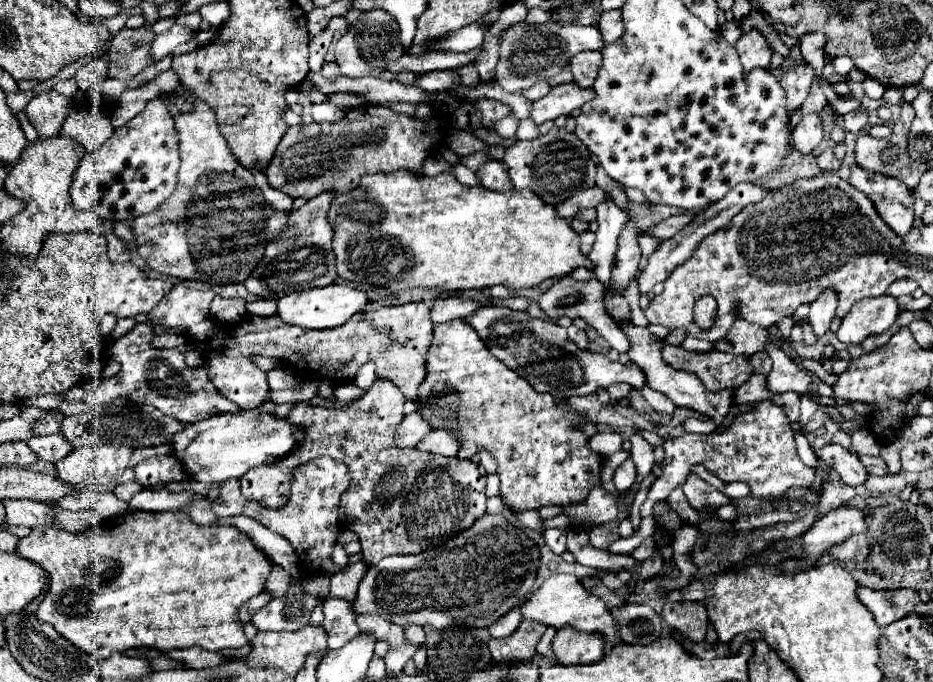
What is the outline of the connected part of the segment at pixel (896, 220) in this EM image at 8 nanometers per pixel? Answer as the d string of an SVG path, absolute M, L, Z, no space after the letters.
M853 169L851 185L863 191L875 205L881 219L891 227L891 231L905 237L913 225L913 197L909 189L893 177L885 177L867 169Z

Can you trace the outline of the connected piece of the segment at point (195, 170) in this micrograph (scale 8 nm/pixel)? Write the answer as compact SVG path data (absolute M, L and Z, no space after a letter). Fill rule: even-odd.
M177 87L171 93L177 93L187 101L191 101L195 109L191 113L177 113L177 111L173 113L175 127L179 131L179 151L181 151L177 189L173 197L163 203L161 209L137 217L133 221L137 255L147 261L149 269L177 279L201 281L207 285L243 283L253 271L253 267L263 259L265 247L271 243L271 237L283 231L283 221L287 219L287 211L279 211L271 203L267 203L263 191L255 185L253 175L235 161L235 155L231 153L227 141L221 137L217 129L217 119L213 109L201 99L189 95L183 87Z

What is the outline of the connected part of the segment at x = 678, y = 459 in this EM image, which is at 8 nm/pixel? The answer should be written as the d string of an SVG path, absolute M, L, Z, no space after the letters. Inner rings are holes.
M759 401L753 409L737 413L733 423L723 433L685 433L681 437L669 439L663 445L665 459L661 465L661 477L655 479L653 487L647 493L647 499L641 507L641 515L649 517L657 501L665 501L673 489L683 485L693 465L703 465L709 473L717 475L723 483L743 481L751 489L753 499L771 499L781 497L791 487L809 489L815 483L815 469L801 463L795 451L793 427L785 411L771 403Z

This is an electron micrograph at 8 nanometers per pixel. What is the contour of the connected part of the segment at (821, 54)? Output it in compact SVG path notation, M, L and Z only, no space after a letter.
M819 33L803 35L799 47L801 47L803 61L807 61L807 63L811 63L811 65L815 67L815 75L817 75L817 79L819 79L823 91L825 91L827 97L833 101L837 95L829 91L829 83L827 83L827 79L821 77L821 71L823 71L823 67L825 67L825 51L823 51L823 47L825 47L825 37L819 35Z

